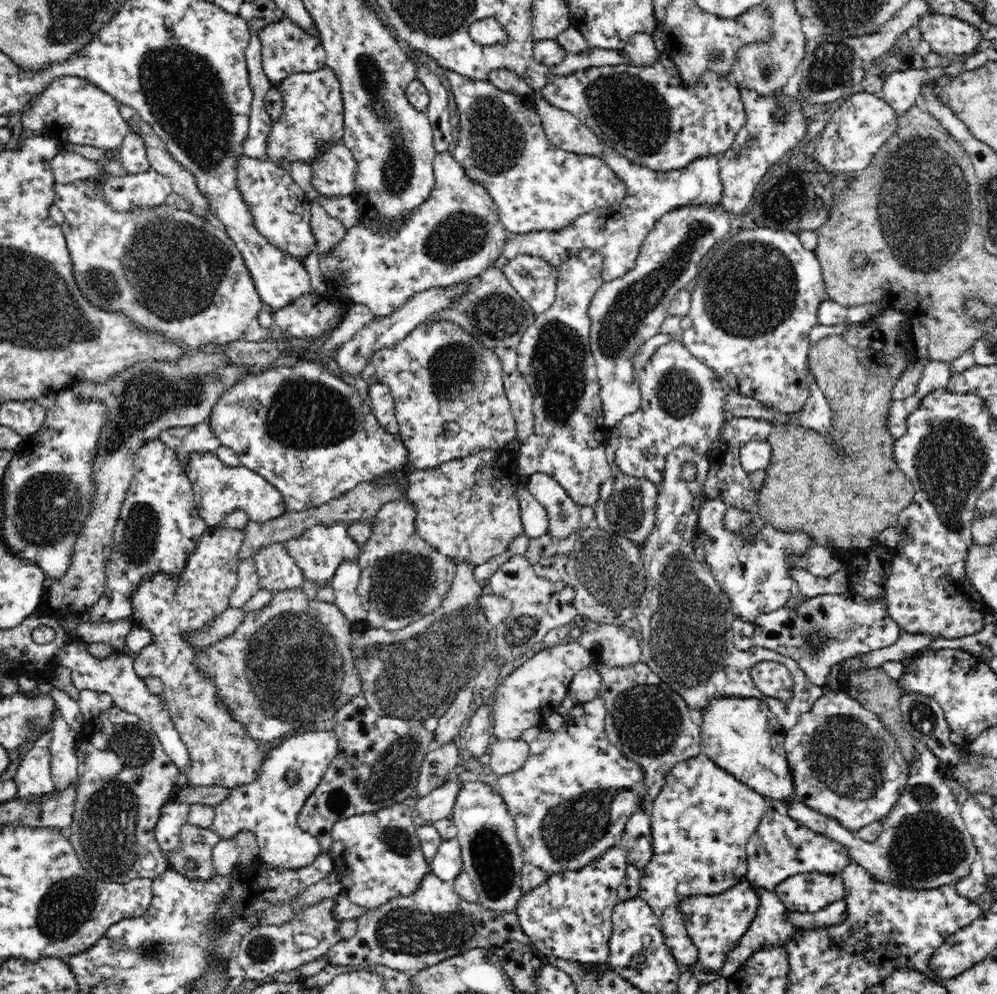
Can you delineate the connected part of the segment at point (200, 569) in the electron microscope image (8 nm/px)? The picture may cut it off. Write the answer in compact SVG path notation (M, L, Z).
M223 524L215 525L214 527L208 527L201 534L201 536L195 541L194 549L192 554L186 560L185 570L181 572L180 575L164 575L164 574L154 574L150 575L148 581L142 582L137 590L133 593L132 596L132 605L133 605L133 616L136 616L136 623L134 627L140 629L146 629L150 632L152 636L152 643L148 646L141 648L133 657L133 667L134 672L141 679L145 679L150 676L158 676L160 680L165 685L165 690L162 692L163 702L166 703L167 710L170 711L171 719L174 721L175 727L178 729L178 732L181 735L183 743L187 746L187 751L189 752L188 756L188 766L186 770L185 780L187 784L197 786L204 785L220 785L226 788L232 788L235 785L245 785L250 784L256 777L256 773L259 771L260 765L267 759L267 754L264 751L264 747L260 744L260 741L252 738L249 735L249 732L246 730L246 727L242 723L239 723L235 720L235 716L231 713L230 708L219 698L218 691L215 688L215 683L211 679L208 679L207 676L204 676L198 667L195 666L195 654L202 649L202 647L196 647L192 643L192 635L195 635L198 631L203 631L209 624L214 622L214 619L221 615L229 606L229 598L231 592L236 588L238 584L238 569L239 562L241 558L239 557L239 550L241 549L242 543L247 541L248 533L246 528L230 528L229 526L223 526Z

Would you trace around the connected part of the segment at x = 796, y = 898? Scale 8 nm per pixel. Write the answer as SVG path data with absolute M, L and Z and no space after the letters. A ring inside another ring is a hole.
M803 873L790 876L774 891L788 911L814 913L842 903L843 879L826 873Z

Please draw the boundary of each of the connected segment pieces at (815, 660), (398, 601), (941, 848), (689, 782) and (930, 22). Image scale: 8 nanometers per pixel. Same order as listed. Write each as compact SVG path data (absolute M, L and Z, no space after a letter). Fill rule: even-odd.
M855 592L838 595L820 595L807 598L796 608L784 606L774 612L757 616L752 622L755 628L753 642L755 648L764 647L793 658L805 675L816 685L828 682L828 670L832 664L853 656L868 654L879 648L886 648L901 636L899 623L887 614L885 595L865 598ZM810 632L826 637L828 644L823 651L813 655L806 651L805 639Z
M398 500L398 502L384 504L371 519L368 540L360 544L360 554L356 560L362 569L358 594L363 599L363 606L367 610L368 626L372 628L400 630L415 620L428 616L443 603L444 597L455 580L458 564L416 534L415 515L414 504L409 501Z
M917 743L913 759L910 762L904 792L900 795L896 806L888 813L888 817L882 820L882 832L874 842L866 843L854 836L853 831L842 827L836 819L816 812L794 798L786 802L786 814L801 825L806 825L806 828L842 844L850 852L853 862L866 869L876 879L876 882L889 883L894 887L905 887L916 891L926 891L946 885L952 886L970 873L970 866L975 861L977 849L970 833L966 832L960 815L960 808L968 797L967 788L953 776L952 767L943 766L940 759L926 745Z
M706 755L678 761L665 777L666 784L658 796L655 796L650 807L654 856L646 868L642 869L639 896L652 908L662 925L665 943L671 950L675 962L682 967L689 967L698 961L699 954L685 928L682 912L679 911L680 901L686 897L717 895L746 880L745 846L750 835L758 828L762 816L772 807L767 797L754 792Z
M926 14L919 19L922 40L930 45L931 52L942 57L953 57L955 59L969 56L978 50L981 41L981 33L978 29L966 21L941 14Z

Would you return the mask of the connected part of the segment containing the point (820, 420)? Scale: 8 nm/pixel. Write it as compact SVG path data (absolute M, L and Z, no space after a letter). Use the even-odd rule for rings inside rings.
M809 369L810 397L799 416L798 427L803 431L826 432L834 424L828 400L819 390L815 377Z

